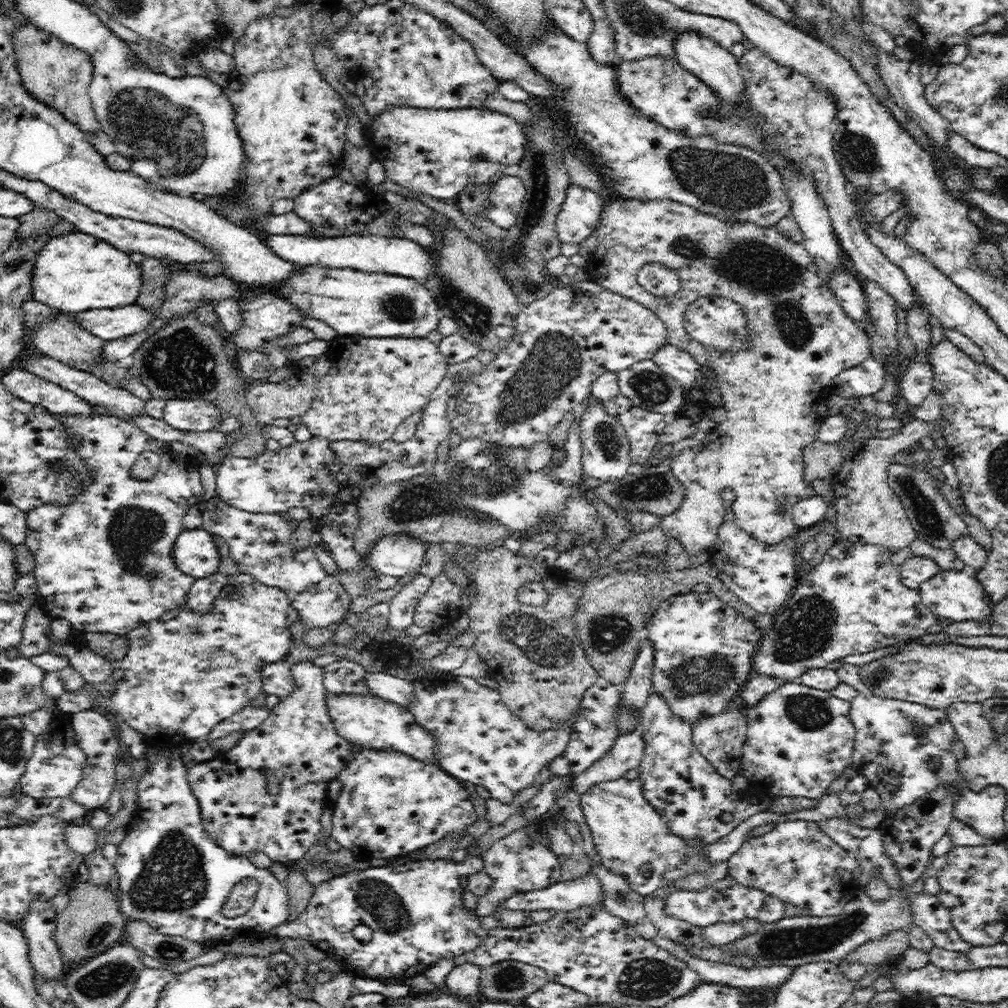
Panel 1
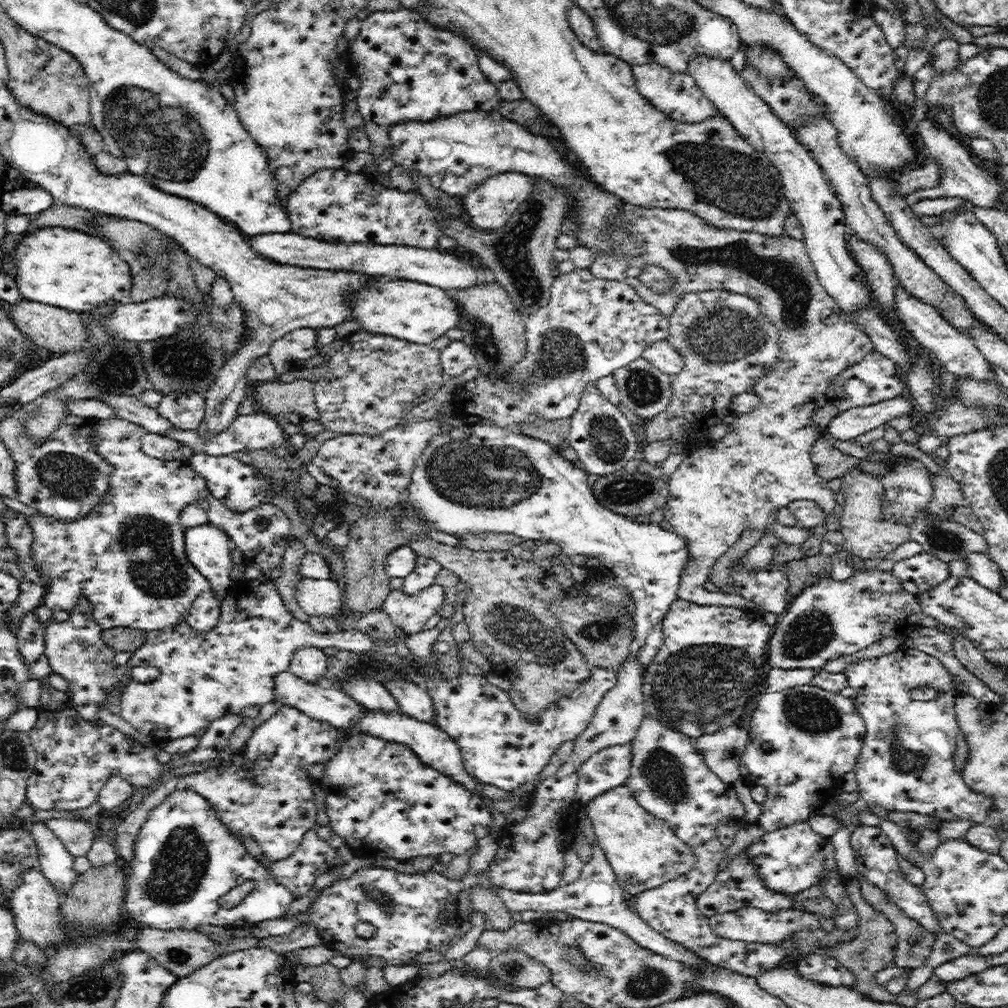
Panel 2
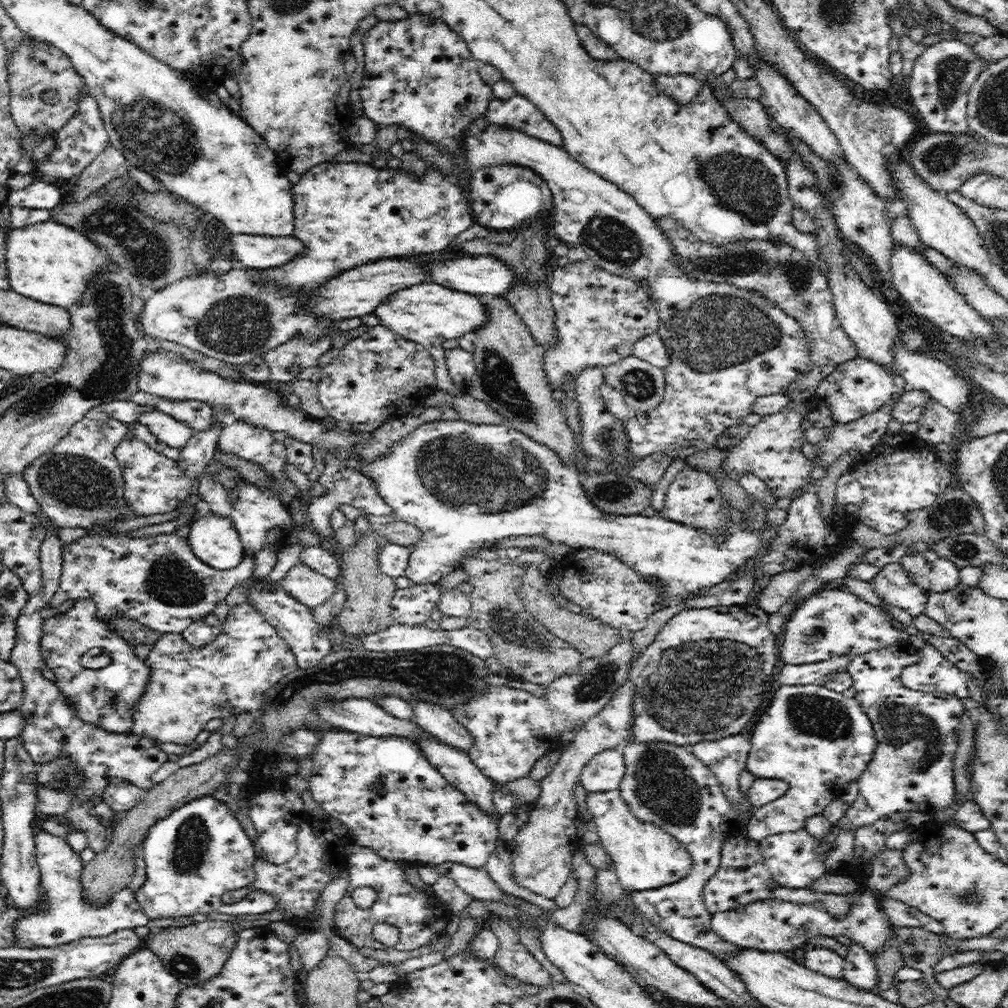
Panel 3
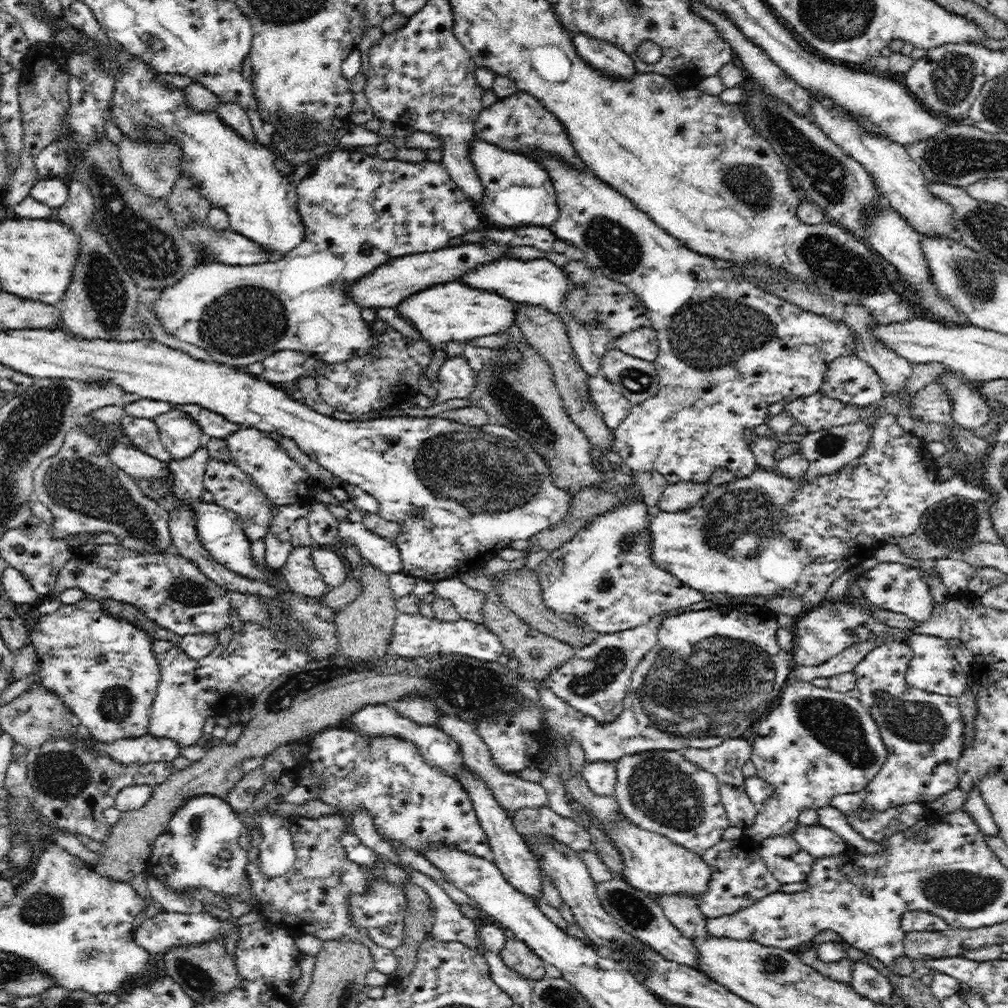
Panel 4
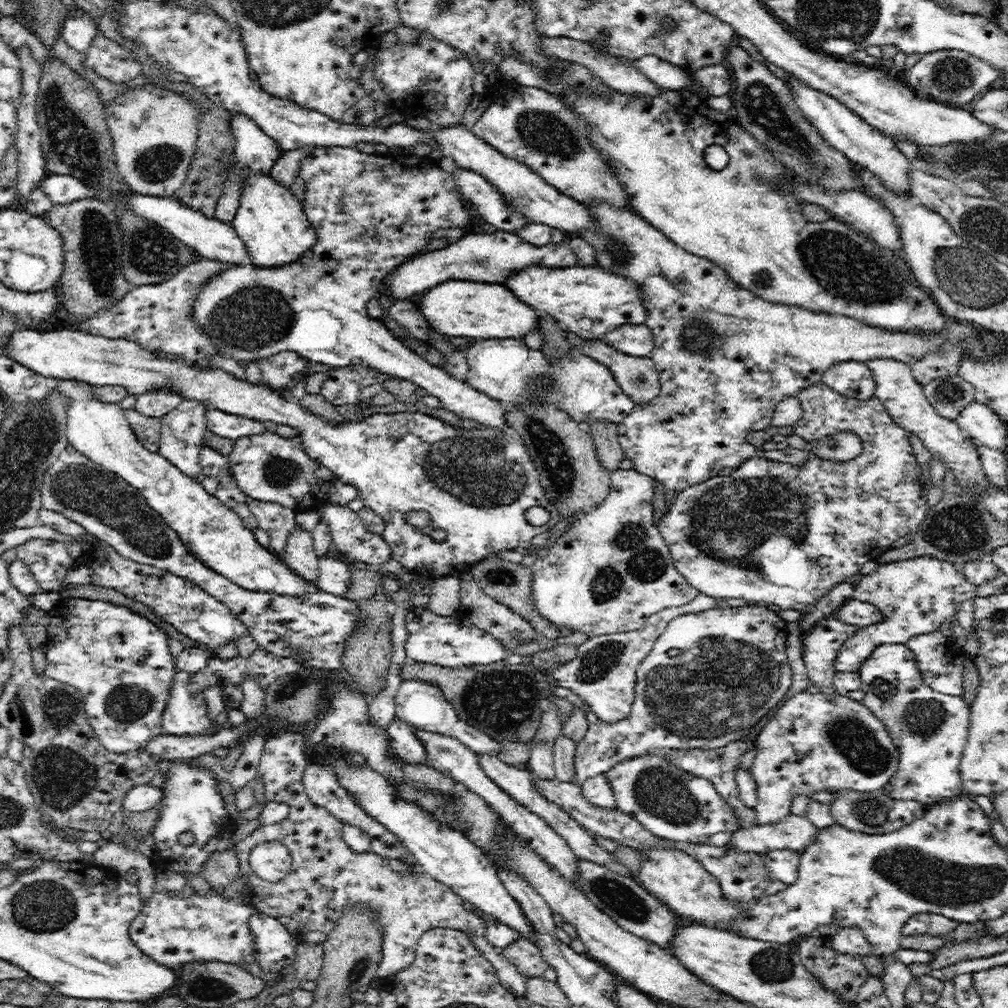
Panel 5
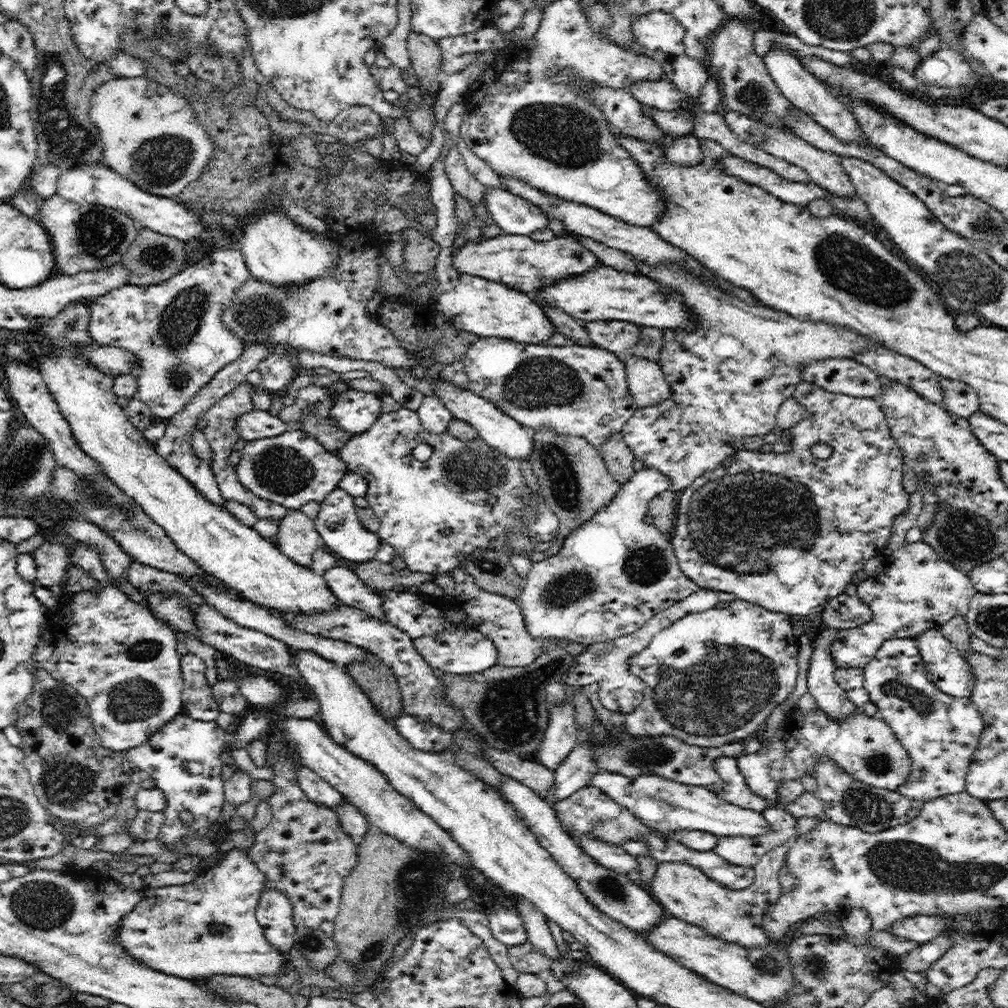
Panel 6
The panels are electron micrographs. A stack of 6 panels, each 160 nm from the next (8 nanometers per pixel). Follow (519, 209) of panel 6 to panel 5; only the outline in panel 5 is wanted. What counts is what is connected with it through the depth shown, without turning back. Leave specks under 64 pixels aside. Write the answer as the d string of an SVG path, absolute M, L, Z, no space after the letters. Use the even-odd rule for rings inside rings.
M460 167L453 178L460 187L459 192L475 206L483 220L494 225L498 231L516 233L530 224L530 220L510 208L505 196L477 172Z

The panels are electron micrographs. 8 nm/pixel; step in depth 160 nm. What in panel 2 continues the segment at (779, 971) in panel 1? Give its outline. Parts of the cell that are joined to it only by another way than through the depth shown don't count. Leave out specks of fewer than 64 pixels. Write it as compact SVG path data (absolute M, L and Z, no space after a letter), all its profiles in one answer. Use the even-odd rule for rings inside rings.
M590 841L594 855L590 862L584 864L581 877L570 884L561 884L558 888L550 890L550 892L540 892L540 894L532 894L528 892L515 892L508 888L497 889L502 901L506 903L506 907L512 912L522 912L522 910L541 911L545 913L563 912L570 917L605 923L610 926L619 928L627 932L630 938L638 941L642 947L650 949L652 952L661 954L669 959L676 960L694 970L704 970L710 963L700 957L698 953L686 948L686 946L674 942L666 936L655 932L640 919L636 912L630 912L624 904L624 891L616 881L616 876L612 867L608 863L601 846L597 842Z

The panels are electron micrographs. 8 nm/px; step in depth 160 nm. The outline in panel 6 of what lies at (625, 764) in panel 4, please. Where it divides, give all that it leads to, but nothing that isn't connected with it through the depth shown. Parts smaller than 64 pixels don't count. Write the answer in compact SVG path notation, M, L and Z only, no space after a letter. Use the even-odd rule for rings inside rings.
M599 771L590 778L588 787L600 789L620 806L628 808L644 825L659 830L660 833L701 830L717 837L759 837L769 831L769 824L762 817L762 813L726 802L704 786L681 783L657 774L642 773L637 777L626 777L614 771Z

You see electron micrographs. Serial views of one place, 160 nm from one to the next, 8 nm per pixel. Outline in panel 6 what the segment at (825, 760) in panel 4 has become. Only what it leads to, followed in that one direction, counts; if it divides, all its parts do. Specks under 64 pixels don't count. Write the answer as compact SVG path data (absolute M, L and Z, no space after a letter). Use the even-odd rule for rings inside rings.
M797 708L788 711L771 741L762 745L754 756L744 752L738 758L738 766L754 794L775 802L780 782L800 781L802 776L812 775L820 758L831 758L840 769L852 774L856 781L891 791L904 784L911 771L908 751L884 719L870 717L861 711L836 721L819 708L806 715L802 715Z

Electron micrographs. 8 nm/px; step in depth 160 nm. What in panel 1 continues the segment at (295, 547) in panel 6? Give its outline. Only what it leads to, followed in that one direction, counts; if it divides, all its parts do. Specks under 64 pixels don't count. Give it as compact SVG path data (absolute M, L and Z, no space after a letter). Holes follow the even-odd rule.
M334 574L293 596L291 609L296 611L307 630L312 630L340 623L350 611L350 602L352 597Z

